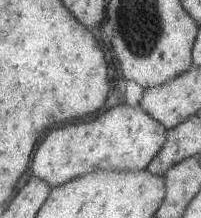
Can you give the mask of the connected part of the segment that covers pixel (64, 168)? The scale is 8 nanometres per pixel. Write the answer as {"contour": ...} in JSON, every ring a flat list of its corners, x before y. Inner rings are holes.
{"contour":[[127,104,116,105,89,122,77,122,77,124,67,124,67,126,57,128,57,130,49,130,33,154,31,172,35,178,42,180,52,189,69,182,71,179,91,174,94,170,140,171,153,160,155,154,163,146,165,139,166,130,163,125,145,114,139,105,135,108,131,108]]}

